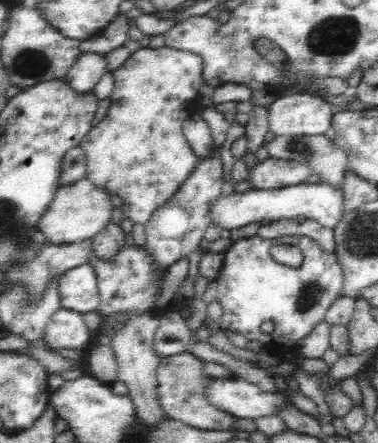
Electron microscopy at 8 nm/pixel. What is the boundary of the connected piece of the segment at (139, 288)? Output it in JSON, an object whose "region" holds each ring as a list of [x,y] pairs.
{"region":[[[125,244],[108,262],[97,258],[94,253],[90,255],[88,262],[96,271],[98,292],[101,299],[99,313],[102,317],[118,312],[129,312],[136,315],[150,311],[160,312],[156,310],[156,301],[154,300],[161,281],[153,278],[151,256],[149,256],[145,247]]]}

